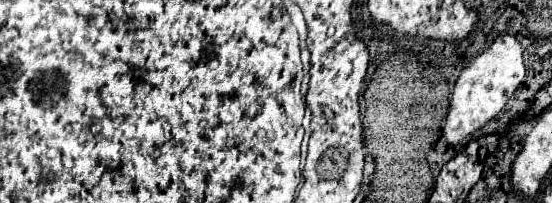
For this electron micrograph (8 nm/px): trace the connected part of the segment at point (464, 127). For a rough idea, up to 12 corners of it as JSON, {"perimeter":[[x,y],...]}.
{"perimeter":[[511,34],[461,70],[443,136],[465,144],[525,78]]}

